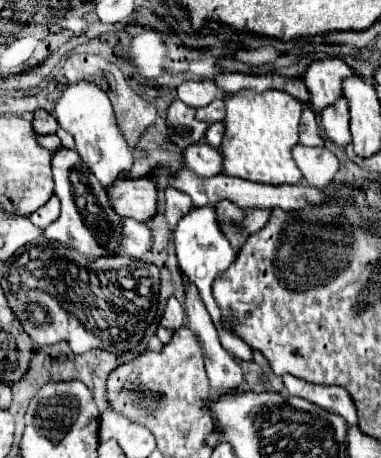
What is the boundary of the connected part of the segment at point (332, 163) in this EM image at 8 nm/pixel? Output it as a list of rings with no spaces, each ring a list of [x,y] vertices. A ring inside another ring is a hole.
[[[294,145],[292,157],[294,157],[298,169],[302,171],[304,179],[308,181],[308,185],[318,187],[318,189],[324,189],[326,183],[332,181],[338,171],[338,159],[326,147]]]

